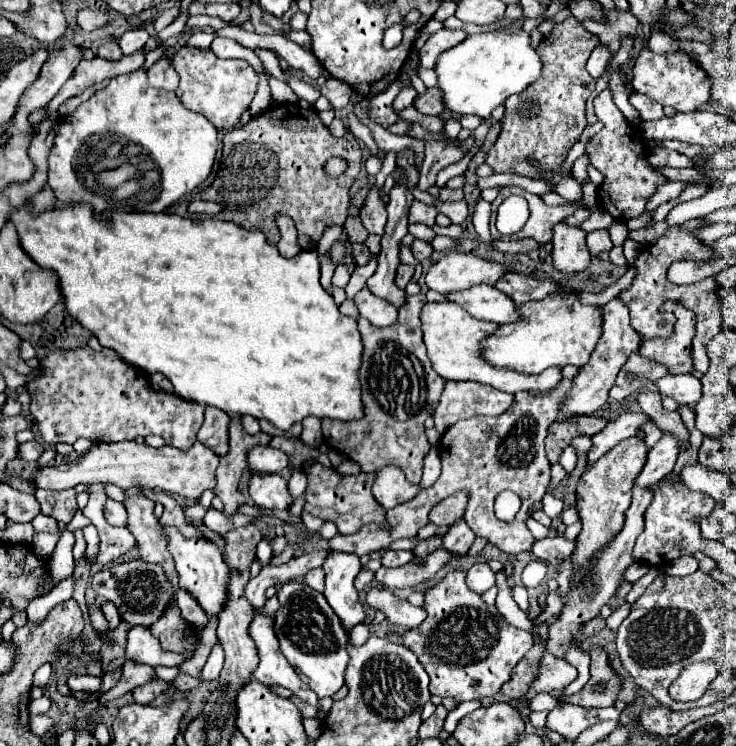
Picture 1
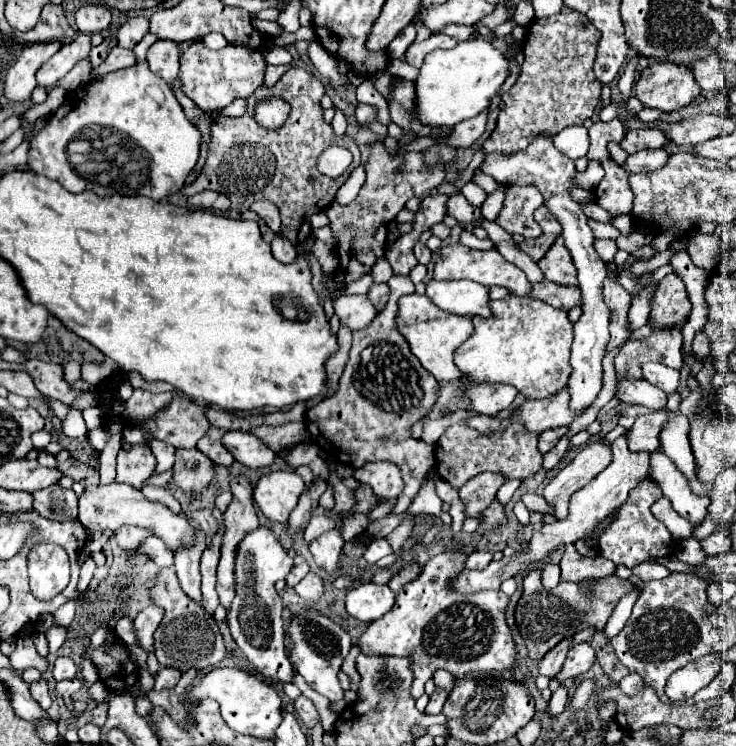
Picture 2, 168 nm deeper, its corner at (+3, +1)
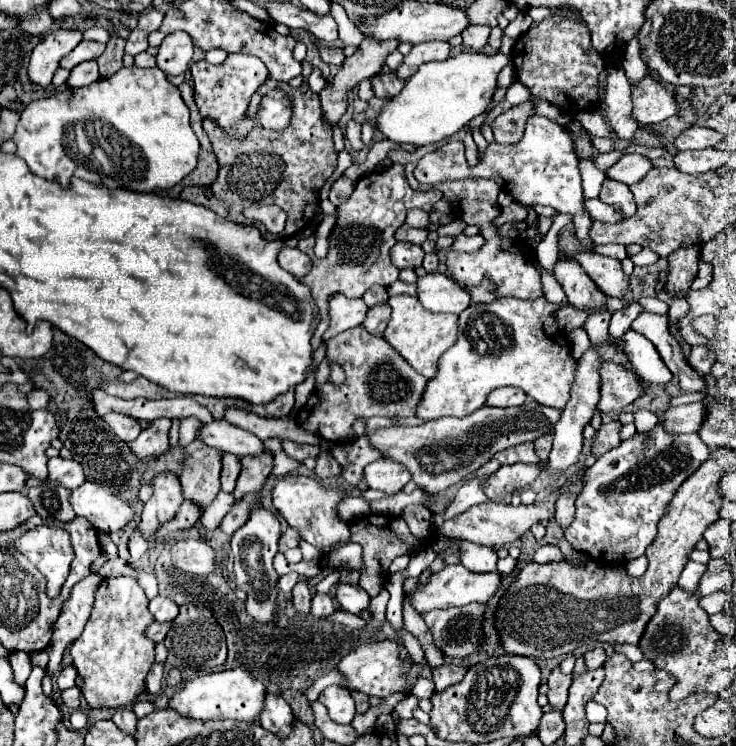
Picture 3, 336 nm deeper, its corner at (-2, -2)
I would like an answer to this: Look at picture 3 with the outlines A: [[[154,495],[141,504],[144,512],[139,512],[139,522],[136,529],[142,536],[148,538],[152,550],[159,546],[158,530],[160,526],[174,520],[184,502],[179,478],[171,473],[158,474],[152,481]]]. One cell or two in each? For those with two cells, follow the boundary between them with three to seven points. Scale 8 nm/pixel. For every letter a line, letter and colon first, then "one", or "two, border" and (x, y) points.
A: one

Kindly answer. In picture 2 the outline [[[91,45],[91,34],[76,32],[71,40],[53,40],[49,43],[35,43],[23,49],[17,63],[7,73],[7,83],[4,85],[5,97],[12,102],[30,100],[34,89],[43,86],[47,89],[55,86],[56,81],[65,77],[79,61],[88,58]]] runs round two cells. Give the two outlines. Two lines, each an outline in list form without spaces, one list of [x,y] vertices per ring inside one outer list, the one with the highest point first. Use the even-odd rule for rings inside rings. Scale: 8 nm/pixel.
[[[77,31],[71,40],[64,41],[55,55],[41,64],[36,74],[38,86],[47,89],[55,86],[56,81],[65,77],[79,61],[88,58],[91,48],[91,34]]]
[[[53,40],[49,43],[35,43],[23,49],[17,63],[7,73],[7,83],[4,85],[5,97],[12,102],[30,100],[38,83],[36,74],[41,64],[55,55],[64,45],[62,40]]]

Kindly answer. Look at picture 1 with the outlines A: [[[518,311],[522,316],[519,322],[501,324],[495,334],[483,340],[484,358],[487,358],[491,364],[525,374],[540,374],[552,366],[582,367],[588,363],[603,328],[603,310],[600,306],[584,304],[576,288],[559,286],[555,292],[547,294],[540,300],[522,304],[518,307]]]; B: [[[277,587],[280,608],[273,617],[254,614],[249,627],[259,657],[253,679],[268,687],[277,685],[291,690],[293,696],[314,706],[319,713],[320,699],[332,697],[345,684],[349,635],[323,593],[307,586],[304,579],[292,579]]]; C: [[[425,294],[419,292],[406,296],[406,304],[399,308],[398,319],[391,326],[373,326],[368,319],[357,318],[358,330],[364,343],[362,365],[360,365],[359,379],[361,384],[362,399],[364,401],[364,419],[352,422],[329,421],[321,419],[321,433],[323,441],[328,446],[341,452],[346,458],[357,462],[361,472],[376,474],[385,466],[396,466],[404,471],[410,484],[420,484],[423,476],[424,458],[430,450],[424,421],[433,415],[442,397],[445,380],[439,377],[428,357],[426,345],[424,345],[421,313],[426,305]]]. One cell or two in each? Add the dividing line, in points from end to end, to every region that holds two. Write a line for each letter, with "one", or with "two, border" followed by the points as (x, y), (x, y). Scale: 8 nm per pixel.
A: one
B: two, border (273, 617), (272, 628), (282, 655), (295, 673), (319, 699)
C: one

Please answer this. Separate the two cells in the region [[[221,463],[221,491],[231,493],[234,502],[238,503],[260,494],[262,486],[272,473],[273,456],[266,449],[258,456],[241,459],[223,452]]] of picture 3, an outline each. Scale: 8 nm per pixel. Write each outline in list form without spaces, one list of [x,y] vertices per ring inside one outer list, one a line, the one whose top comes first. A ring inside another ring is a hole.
[[[265,449],[258,456],[241,458],[240,463],[240,475],[238,475],[233,492],[231,492],[235,503],[260,494],[262,486],[272,473],[273,456],[269,450]]]
[[[223,452],[221,457],[221,491],[233,492],[236,486],[236,480],[241,471],[240,459],[234,456],[234,454]]]

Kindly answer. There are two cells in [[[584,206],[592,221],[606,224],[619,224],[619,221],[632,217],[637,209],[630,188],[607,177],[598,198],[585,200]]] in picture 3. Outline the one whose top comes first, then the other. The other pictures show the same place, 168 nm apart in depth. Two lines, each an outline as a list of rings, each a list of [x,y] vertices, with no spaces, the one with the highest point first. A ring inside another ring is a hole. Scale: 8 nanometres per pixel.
[[[607,177],[602,184],[598,198],[605,204],[619,207],[625,218],[632,217],[637,209],[630,188],[624,183],[619,183]]]
[[[599,198],[585,200],[584,206],[590,214],[592,221],[600,221],[606,224],[619,224],[619,221],[624,221],[625,219],[619,207],[605,204]]]

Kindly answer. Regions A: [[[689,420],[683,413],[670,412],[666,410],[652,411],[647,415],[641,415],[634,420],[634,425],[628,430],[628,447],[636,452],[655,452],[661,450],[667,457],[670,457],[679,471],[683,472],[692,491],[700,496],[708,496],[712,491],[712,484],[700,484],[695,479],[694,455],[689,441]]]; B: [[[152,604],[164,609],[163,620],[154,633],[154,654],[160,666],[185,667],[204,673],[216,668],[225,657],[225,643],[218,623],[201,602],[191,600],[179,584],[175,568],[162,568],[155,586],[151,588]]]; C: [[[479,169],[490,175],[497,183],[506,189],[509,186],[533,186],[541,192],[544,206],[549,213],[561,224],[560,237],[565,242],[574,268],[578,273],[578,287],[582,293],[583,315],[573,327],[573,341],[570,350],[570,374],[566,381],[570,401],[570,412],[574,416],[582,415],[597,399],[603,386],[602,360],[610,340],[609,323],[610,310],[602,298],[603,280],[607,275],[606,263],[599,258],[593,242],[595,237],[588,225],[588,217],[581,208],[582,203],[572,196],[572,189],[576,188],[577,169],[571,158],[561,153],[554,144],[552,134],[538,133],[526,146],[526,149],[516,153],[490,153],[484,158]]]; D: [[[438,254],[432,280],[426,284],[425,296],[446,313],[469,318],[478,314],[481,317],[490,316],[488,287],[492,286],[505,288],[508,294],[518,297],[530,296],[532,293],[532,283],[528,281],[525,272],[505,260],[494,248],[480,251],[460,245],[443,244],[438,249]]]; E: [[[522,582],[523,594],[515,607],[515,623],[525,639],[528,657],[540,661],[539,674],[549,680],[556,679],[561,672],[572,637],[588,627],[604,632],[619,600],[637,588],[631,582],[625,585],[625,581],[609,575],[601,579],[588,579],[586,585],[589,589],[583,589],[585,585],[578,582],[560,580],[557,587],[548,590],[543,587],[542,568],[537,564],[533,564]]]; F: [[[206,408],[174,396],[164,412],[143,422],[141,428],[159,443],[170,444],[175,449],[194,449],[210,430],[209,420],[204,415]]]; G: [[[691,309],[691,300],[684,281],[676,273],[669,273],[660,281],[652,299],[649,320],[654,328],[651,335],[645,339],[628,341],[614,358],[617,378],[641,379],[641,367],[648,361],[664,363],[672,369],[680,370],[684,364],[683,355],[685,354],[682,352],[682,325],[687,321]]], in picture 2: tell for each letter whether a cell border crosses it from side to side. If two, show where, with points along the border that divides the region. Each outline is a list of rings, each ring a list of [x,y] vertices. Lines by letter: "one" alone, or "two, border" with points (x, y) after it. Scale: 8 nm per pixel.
A: two, border (668, 411), (668, 419), (659, 434), (660, 449)
B: one
C: one
D: two, border (432, 280), (467, 279), (483, 284), (487, 288)
E: two, border (571, 638), (563, 639), (557, 643), (539, 660)
F: one
G: two, border (654, 327), (658, 325), (676, 325), (681, 328)

